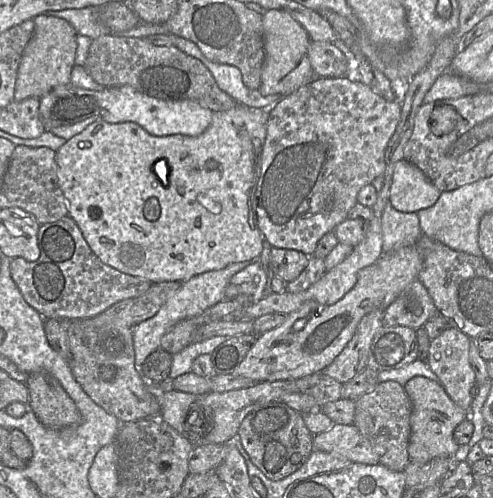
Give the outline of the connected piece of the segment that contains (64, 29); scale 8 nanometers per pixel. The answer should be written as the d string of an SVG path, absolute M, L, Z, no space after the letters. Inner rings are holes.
M39 14L34 19L34 31L27 43L18 67L14 100L42 97L53 88L70 81L77 51L77 32L63 18Z

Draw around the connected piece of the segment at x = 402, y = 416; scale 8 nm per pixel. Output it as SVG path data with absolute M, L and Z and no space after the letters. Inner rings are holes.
M395 381L378 383L375 389L355 401L353 425L371 443L379 455L379 464L395 472L404 472L410 463L408 445L411 435L412 403L404 386Z

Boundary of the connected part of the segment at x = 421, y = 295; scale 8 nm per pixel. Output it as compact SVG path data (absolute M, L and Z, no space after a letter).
M416 280L384 310L383 325L402 325L416 330L423 327L437 311L426 287Z

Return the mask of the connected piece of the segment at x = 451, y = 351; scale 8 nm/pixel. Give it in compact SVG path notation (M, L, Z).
M448 326L430 342L428 363L438 376L451 400L469 412L470 391L476 384L475 373L469 360L471 338L460 330Z

